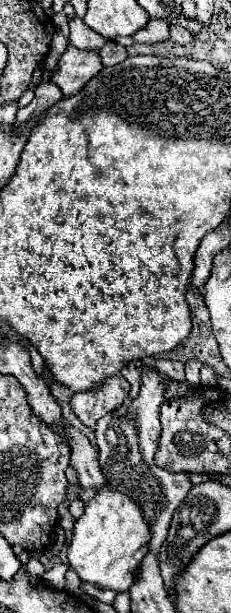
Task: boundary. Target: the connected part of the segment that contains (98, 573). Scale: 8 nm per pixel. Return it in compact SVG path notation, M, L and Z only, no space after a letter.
M100 489L74 525L74 537L68 545L68 561L82 581L118 593L132 585L132 573L146 557L148 543L148 521L138 503L116 489Z

